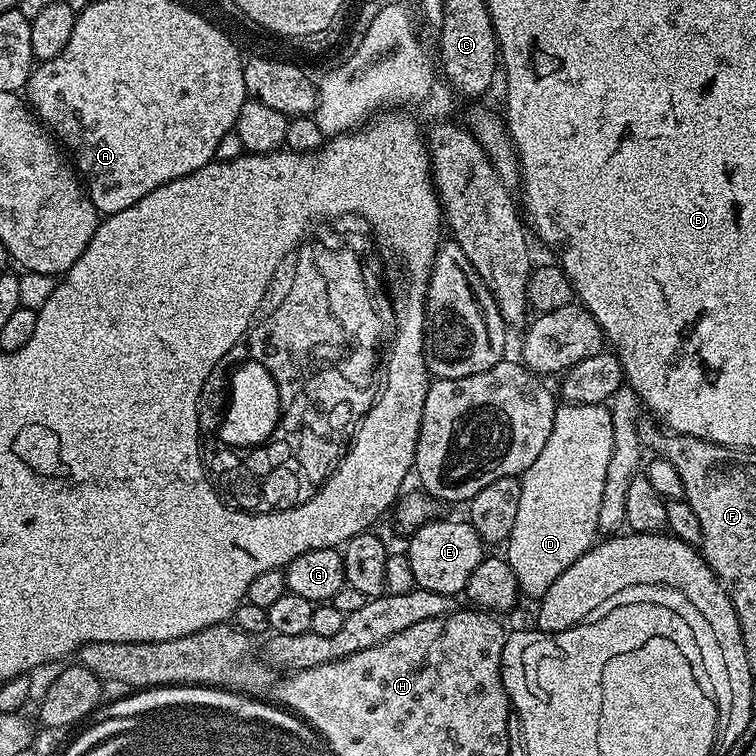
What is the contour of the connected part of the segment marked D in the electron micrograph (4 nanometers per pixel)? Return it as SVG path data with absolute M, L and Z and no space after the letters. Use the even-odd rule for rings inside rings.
M561 403L557 407L554 414L554 426L550 430L550 438L546 438L546 446L542 446L542 454L538 454L538 458L534 458L534 466L530 466L519 477L522 486L522 498L518 498L518 515L514 518L514 530L510 530L506 541L506 559L508 565L514 570L514 578L518 578L520 583L520 591L525 597L533 596L539 598L546 594L546 590L550 590L550 586L562 574L562 570L566 570L570 566L574 566L574 562L578 562L578 558L582 558L582 554L586 554L597 543L600 527L598 526L598 510L602 507L602 490L606 490L606 466L610 466L610 454L614 450L614 426L610 422L610 414L607 407L602 404L565 404Z

